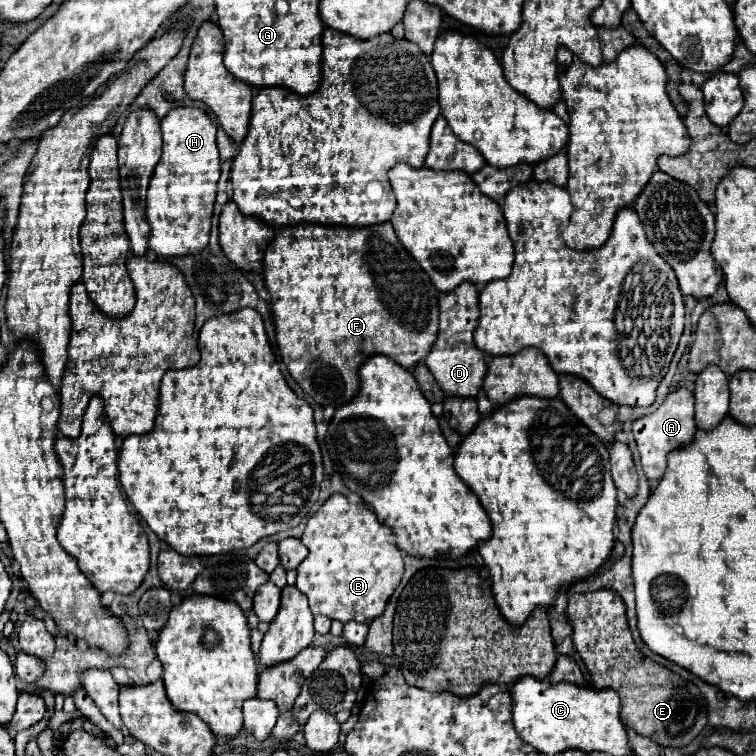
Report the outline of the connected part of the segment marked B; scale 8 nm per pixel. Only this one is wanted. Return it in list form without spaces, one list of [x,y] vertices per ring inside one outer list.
[[[332,495],[320,509],[308,519],[308,525],[302,535],[302,543],[308,547],[308,557],[298,565],[296,587],[310,601],[314,613],[326,615],[336,621],[358,621],[370,623],[380,617],[386,609],[386,603],[404,575],[404,555],[396,549],[392,531],[376,519],[376,513],[366,507],[366,503],[350,503],[344,495]]]

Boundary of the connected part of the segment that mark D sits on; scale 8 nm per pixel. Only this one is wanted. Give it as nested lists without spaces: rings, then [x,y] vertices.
[[[466,281],[454,291],[440,295],[440,335],[426,357],[426,365],[446,395],[468,399],[476,397],[482,389],[484,371],[488,371],[488,359],[472,343],[472,329],[476,329],[478,319],[478,289],[474,283]]]

